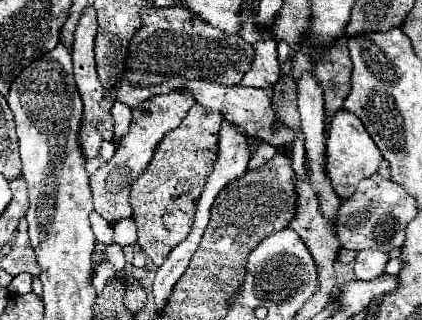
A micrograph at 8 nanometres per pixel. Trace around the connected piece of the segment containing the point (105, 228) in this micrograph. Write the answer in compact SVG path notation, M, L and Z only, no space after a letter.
M97 212L91 214L91 228L95 232L95 238L101 244L113 244L113 224L109 224L105 218L101 218Z

